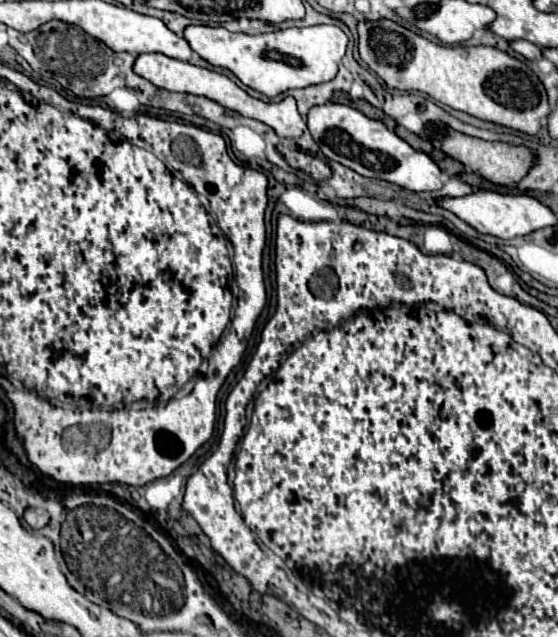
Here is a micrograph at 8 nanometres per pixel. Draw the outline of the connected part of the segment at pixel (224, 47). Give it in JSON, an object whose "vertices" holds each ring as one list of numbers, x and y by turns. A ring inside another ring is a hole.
{"vertices":[[190,24,184,28,184,38,190,48,208,64,230,70,242,84,254,88,268,98,274,98,292,88,306,88,332,80,348,46,348,38,338,26,326,24,276,30,256,36,234,34,222,26]]}

